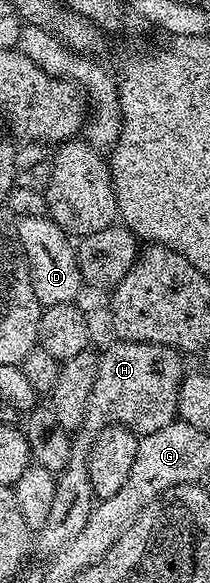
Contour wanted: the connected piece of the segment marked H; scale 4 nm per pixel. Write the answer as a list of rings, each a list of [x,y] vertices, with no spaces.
[[[116,341],[98,357],[95,383],[83,422],[73,436],[71,459],[58,473],[50,513],[31,540],[34,553],[48,558],[57,553],[87,524],[95,503],[91,490],[89,452],[98,434],[108,427],[129,428],[142,436],[163,429],[177,418],[178,390],[183,369],[178,349],[166,344]]]

